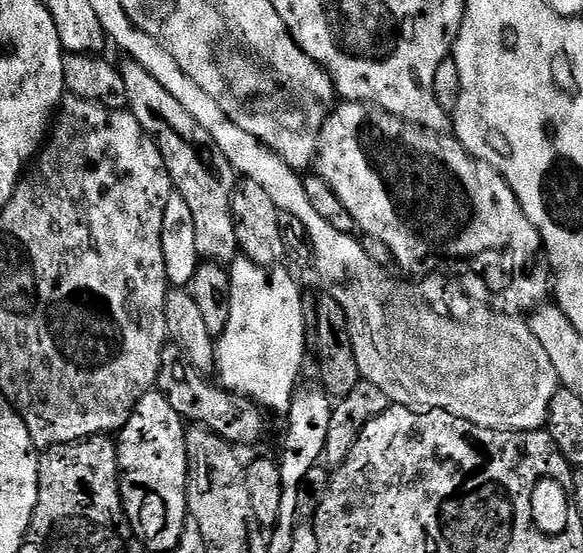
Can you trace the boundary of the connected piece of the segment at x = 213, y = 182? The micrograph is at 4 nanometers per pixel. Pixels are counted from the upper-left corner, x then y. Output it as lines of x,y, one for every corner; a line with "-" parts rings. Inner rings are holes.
122,58
119,70
123,86
127,88
128,110
145,126
145,130
156,133
157,148
167,165
167,173
173,182
173,190
187,201
191,217
195,220
195,249
202,260
232,264
238,258
239,248
235,237
233,220
233,184
235,172
215,145
213,138
197,121
131,58
-
158,131
158,132
157,132

